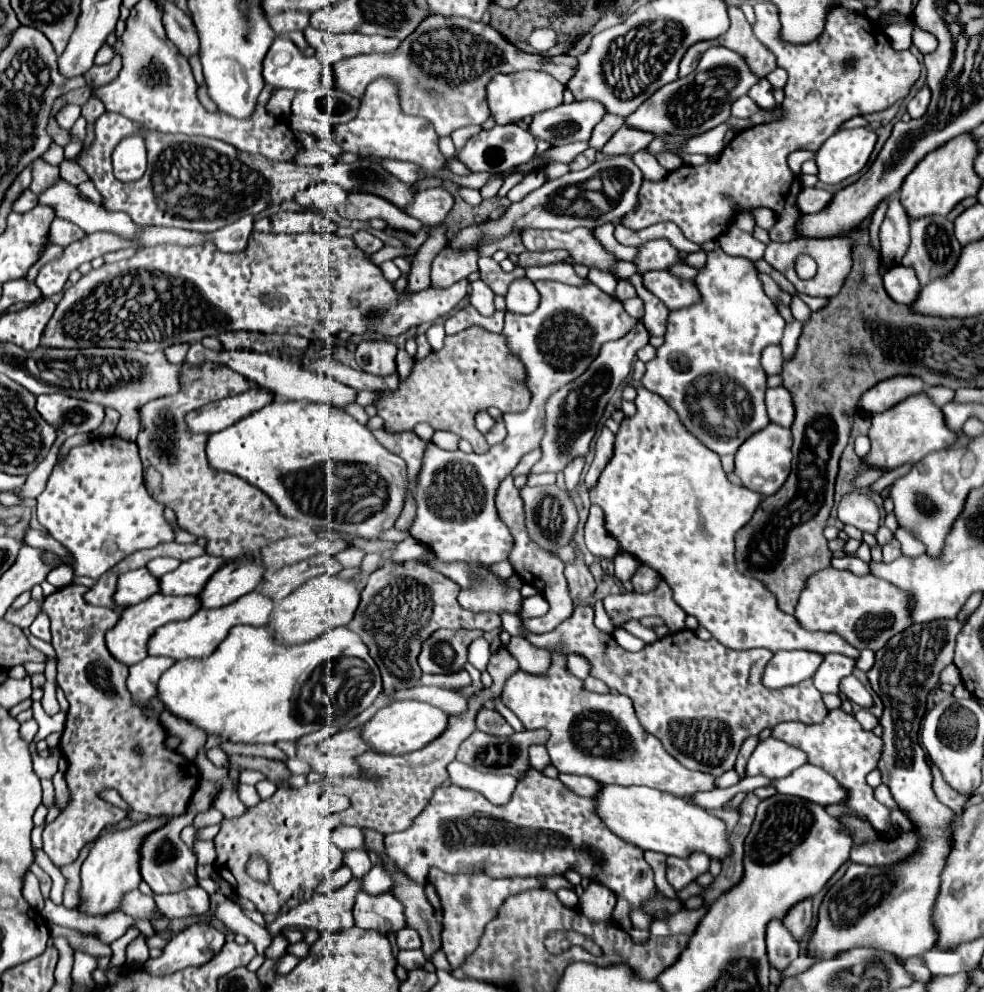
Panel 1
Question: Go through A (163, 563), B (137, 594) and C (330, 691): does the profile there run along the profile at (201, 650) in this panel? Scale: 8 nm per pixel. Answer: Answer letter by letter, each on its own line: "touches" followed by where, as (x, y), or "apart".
A: apart
B: apart
C: touches (221, 642)

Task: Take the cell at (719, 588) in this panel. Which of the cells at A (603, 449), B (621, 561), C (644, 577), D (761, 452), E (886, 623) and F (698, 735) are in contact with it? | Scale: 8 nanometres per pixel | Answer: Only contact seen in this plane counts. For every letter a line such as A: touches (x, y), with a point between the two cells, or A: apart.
A: touches (606, 463)
B: touches (632, 555)
C: touches (654, 570)
D: touches (751, 490)
E: touches (825, 631)
F: touches (742, 649)

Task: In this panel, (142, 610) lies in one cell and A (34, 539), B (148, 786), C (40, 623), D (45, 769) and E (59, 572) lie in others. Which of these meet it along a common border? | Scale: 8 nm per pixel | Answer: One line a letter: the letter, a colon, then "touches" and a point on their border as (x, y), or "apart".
A: apart
B: touches (106, 645)
C: apart
D: apart
E: apart

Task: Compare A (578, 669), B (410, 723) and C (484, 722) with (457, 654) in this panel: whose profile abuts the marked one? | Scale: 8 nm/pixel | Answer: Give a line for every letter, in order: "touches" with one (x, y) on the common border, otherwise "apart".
A: apart
B: apart
C: apart

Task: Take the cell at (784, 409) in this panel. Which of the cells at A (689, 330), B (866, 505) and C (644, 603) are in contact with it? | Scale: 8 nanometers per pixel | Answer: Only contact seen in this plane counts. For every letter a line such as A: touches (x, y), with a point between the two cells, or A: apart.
A: touches (765, 405)
B: apart
C: apart

